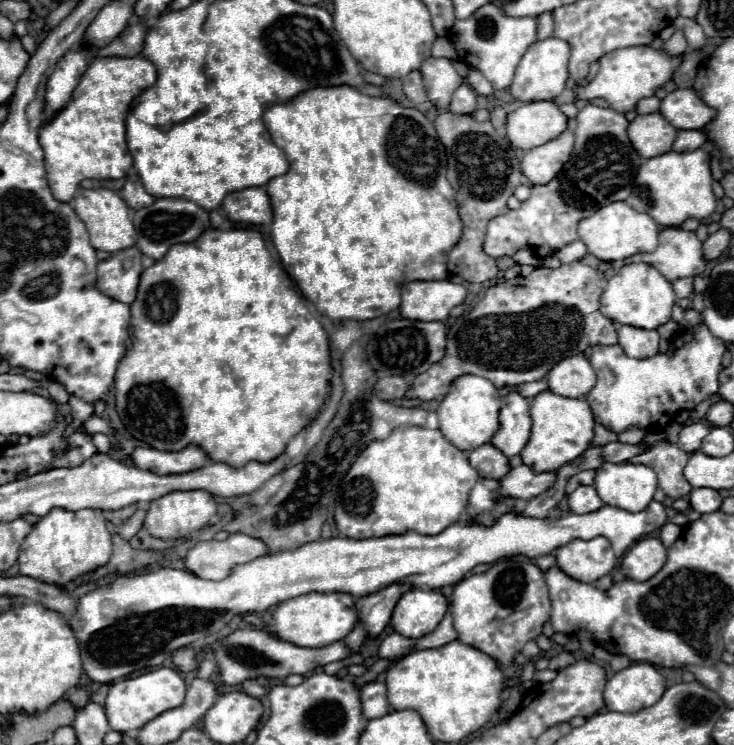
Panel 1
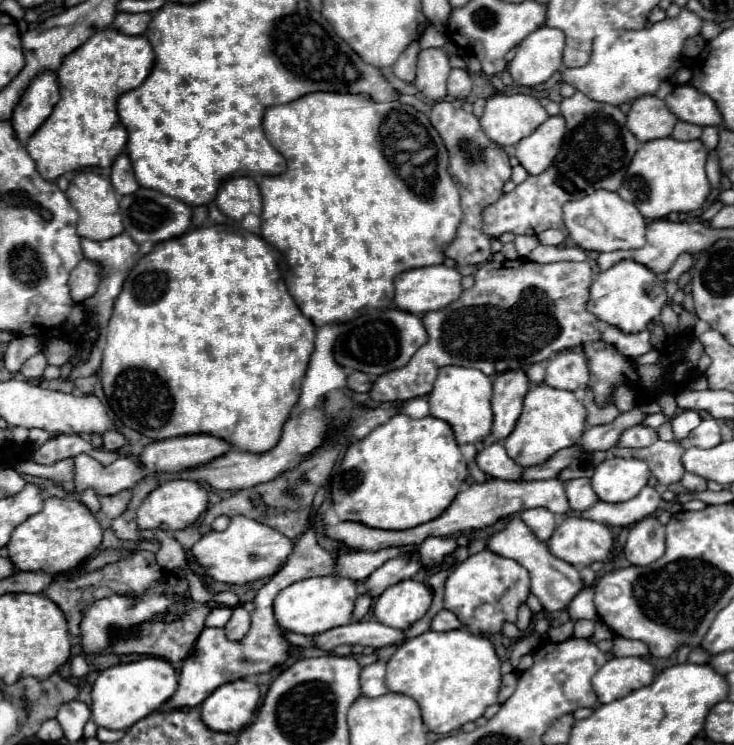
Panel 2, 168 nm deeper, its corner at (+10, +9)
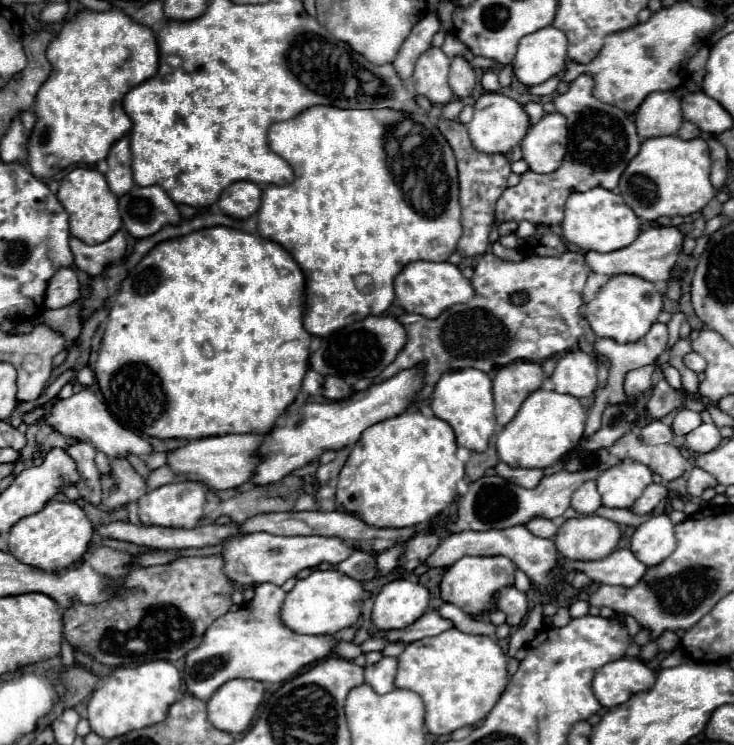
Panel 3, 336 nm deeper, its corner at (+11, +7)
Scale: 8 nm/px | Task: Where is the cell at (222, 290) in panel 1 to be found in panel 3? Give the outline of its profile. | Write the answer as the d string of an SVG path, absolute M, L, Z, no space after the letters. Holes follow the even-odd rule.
M209 227L193 231L189 235L169 239L153 247L121 281L119 293L109 313L107 329L101 341L99 359L95 363L95 377L105 395L105 403L113 417L127 429L157 437L157 439L201 439L213 435L229 433L257 433L265 435L273 429L273 423L285 413L285 409L295 401L301 391L301 381L309 369L309 343L311 335L303 327L303 309L305 309L305 275L299 265L283 247L256 234L245 233L231 227Z

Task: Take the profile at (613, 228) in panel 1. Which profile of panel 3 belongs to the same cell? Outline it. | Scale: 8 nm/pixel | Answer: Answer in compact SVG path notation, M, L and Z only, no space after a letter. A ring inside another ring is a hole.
M593 187L585 193L571 193L565 203L565 219L563 219L563 237L577 245L581 251L617 251L629 247L641 231L639 217L621 201L621 195L607 191L603 187Z

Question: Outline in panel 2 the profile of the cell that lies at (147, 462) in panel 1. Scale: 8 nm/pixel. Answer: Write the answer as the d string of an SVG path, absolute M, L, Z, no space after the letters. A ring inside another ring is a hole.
M184 435L150 443L142 451L142 463L150 473L180 473L208 465L226 455L232 445L214 435Z

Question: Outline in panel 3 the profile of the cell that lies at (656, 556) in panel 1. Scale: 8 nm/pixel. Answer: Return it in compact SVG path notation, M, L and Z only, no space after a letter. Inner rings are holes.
M663 513L663 515L651 515L645 523L641 523L635 529L629 549L641 563L651 567L665 561L675 551L675 547L677 543L673 523Z

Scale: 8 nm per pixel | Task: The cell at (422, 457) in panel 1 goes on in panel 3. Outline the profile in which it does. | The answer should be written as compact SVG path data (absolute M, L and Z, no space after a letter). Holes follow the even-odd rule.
M401 413L385 419L363 431L355 443L347 463L339 473L337 483L337 509L355 515L371 527L415 527L429 523L433 517L443 513L455 499L455 485L465 477L465 465L457 459L455 433L449 423L439 417L425 417L423 413Z

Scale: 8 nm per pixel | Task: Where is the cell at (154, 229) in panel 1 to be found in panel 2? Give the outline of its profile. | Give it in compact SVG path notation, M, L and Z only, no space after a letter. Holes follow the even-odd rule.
M140 187L134 195L126 195L120 201L120 209L122 209L122 223L126 233L136 241L136 243L144 243L144 241L164 241L164 239L172 239L172 237L180 237L182 233L186 233L190 219L192 219L192 211L186 203L164 195L160 191L154 189L146 189Z

